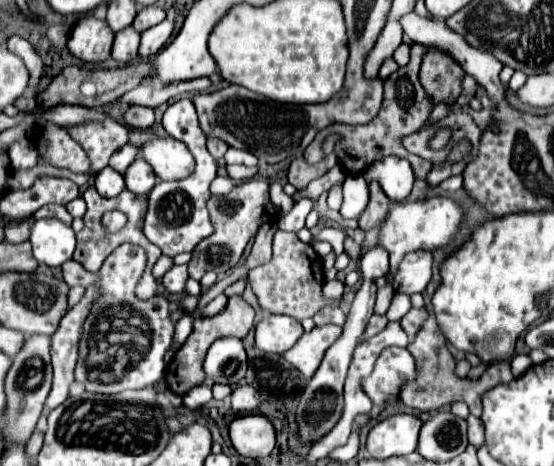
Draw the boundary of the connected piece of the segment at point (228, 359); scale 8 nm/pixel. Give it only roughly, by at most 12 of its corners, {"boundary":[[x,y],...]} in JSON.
{"boundary":[[240,339],[214,341],[204,359],[212,383],[236,385],[246,373]]}

